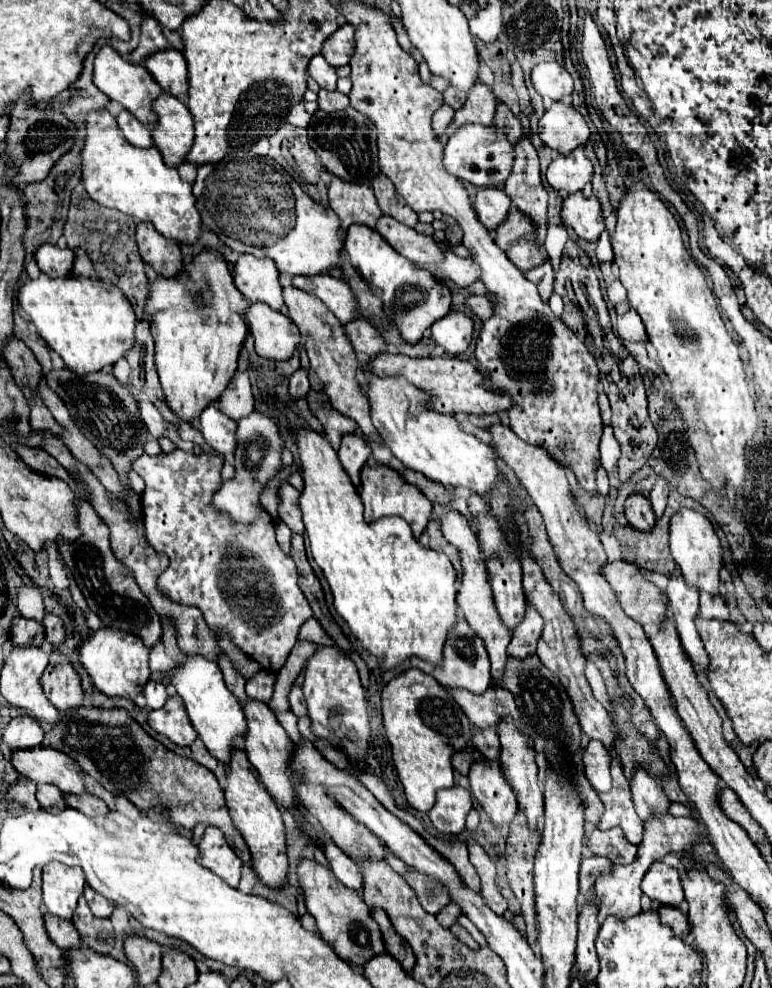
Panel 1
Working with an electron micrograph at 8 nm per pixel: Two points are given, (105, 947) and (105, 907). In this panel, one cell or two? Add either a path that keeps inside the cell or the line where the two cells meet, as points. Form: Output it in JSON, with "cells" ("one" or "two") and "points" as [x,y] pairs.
{"cells":"two","points":[[83,897],[87,900],[88,906],[90,907],[90,910],[92,911],[92,914],[94,916],[97,916],[98,918],[109,918]]}

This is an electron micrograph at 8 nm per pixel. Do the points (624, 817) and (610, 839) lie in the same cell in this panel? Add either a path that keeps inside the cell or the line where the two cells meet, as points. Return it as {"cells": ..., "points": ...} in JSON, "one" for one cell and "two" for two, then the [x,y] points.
{"cells":"two","points":[[597,827],[603,831],[609,830],[610,828],[620,827],[623,830],[626,840],[628,840],[628,842],[631,842],[634,846],[638,847]]}

